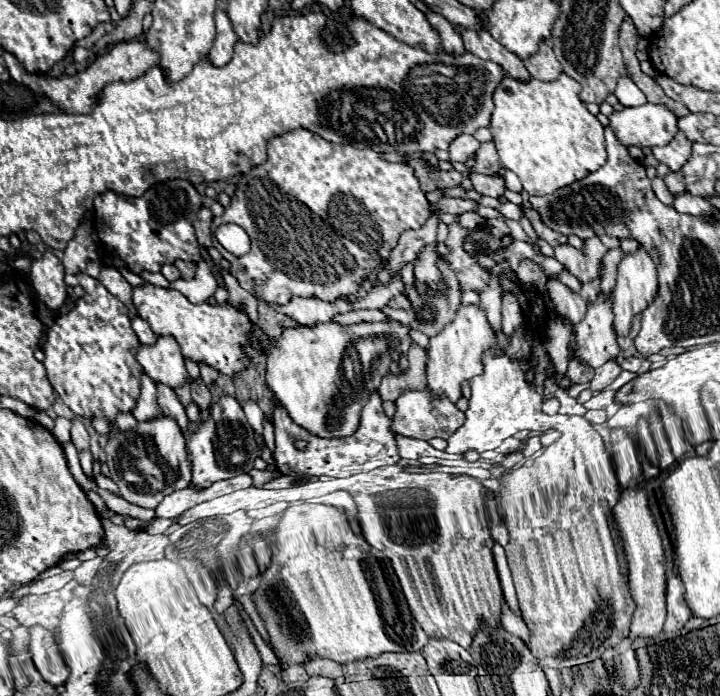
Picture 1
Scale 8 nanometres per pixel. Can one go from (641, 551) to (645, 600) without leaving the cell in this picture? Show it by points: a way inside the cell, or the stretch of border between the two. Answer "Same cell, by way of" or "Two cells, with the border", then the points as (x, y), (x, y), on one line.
Same cell, by way of (641, 596)

